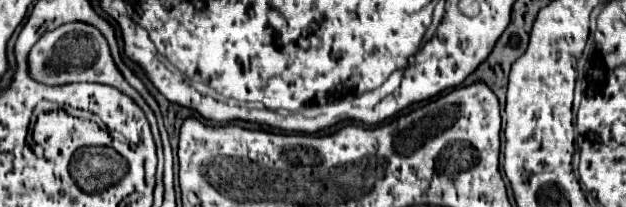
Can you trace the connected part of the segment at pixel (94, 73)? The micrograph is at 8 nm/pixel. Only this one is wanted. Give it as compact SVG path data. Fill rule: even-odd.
M73 21L73 23L65 23L57 29L45 33L29 53L29 69L31 69L31 77L35 77L37 81L43 81L47 85L89 81L89 83L105 83L105 85L117 87L119 91L133 97L133 101L147 111L145 99L125 81L119 67L115 65L109 45L107 45L107 39L91 23Z

